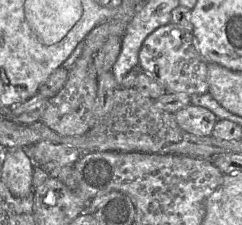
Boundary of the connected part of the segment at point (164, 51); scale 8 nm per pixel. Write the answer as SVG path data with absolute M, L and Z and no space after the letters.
M171 22L150 33L139 51L139 69L151 75L167 93L184 92L191 96L208 92L207 63L197 49L193 33Z

